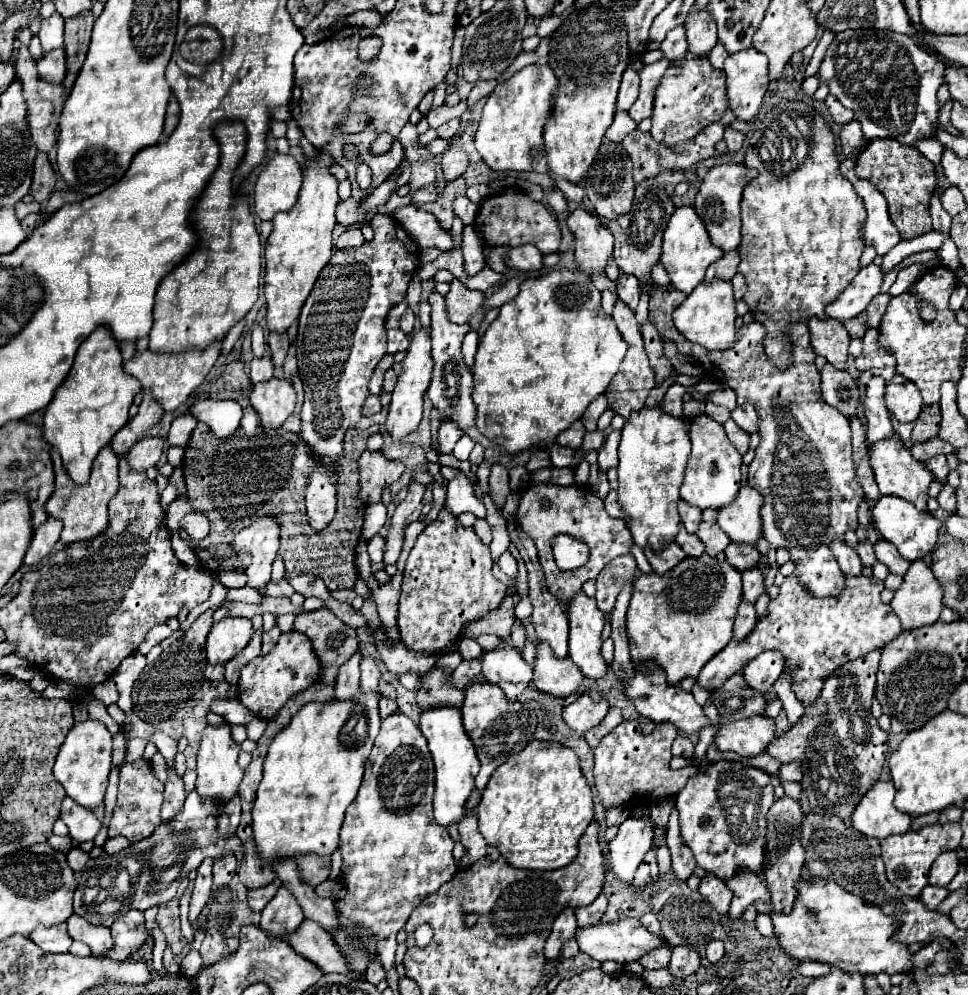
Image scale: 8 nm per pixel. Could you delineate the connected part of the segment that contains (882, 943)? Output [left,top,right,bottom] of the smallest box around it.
[768,878,914,976]

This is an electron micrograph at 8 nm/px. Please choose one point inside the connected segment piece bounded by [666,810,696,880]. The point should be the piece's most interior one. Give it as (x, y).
(683, 863)

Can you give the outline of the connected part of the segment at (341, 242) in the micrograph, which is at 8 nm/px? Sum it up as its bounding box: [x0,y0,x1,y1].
[336,226,364,248]

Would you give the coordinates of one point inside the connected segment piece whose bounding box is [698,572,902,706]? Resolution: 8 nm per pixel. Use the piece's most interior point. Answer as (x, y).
(815, 635)

